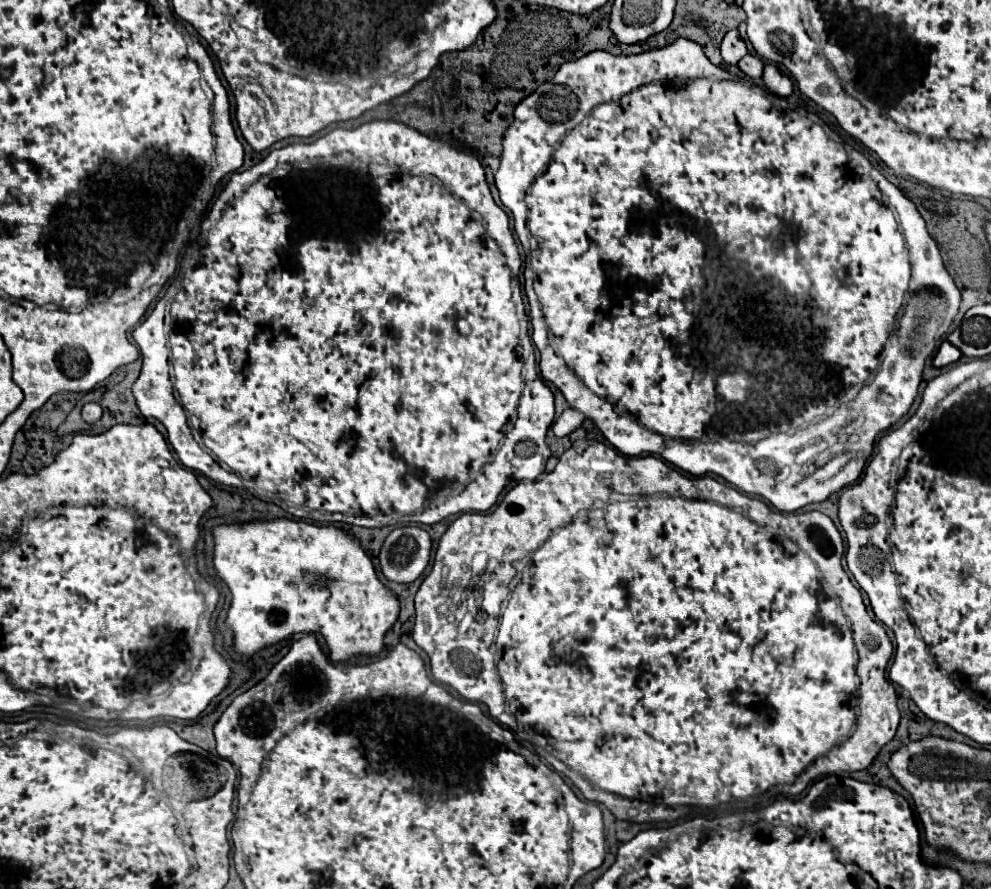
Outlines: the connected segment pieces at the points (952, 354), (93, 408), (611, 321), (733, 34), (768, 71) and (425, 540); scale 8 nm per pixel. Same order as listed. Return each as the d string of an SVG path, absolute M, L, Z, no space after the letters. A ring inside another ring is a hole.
M945 340L945 342L941 344L941 348L939 348L935 360L933 360L933 366L935 366L935 368L943 368L943 366L947 366L947 364L957 362L961 356L963 356L961 350L959 350L957 346L953 346L951 342Z
M91 402L91 404L85 404L85 406L83 406L81 414L83 414L83 420L85 420L85 422L89 422L89 424L95 424L95 422L99 422L99 420L101 420L101 414L103 414L103 410L101 410L101 406L99 406L99 404Z
M679 38L679 40L675 40L675 42L673 42L673 44L669 44L669 46L665 46L665 48L655 48L655 50L649 50L649 52L643 52L643 54L631 54L631 56L623 56L623 54L621 54L621 56L615 56L615 54L609 54L609 52L605 52L605 50L595 50L595 52L589 52L589 54L585 54L585 56L581 56L581 58L579 58L579 60L575 60L575 62L565 62L565 64L563 64L563 66L561 66L561 68L559 68L559 70L557 70L557 74L555 74L555 76L553 76L553 78L551 78L551 80L549 80L549 82L545 82L545 84L543 84L543 86L539 86L539 88L537 88L537 90L535 90L535 92L533 92L533 94L531 94L531 96L527 96L527 98L525 98L525 100L521 100L521 102L519 102L519 106L517 106L517 108L515 108L515 122L513 122L513 124L511 124L511 126L509 126L509 130L507 130L507 132L505 132L505 138L503 138L503 154L501 154L501 166L499 166L499 170L497 170L497 174L495 174L495 186L497 186L497 188L499 188L499 196L501 196L501 202L503 202L503 206L507 206L507 208L509 208L509 210L511 210L511 214L513 214L513 226L515 226L515 232L517 232L517 236L519 236L519 241L520 241L520 243L521 243L521 244L523 244L523 248L524 248L524 249L525 249L525 251L526 251L526 252L527 252L527 259L526 259L526 264L525 264L525 268L524 268L524 271L523 271L523 275L524 275L524 278L525 278L525 280L526 280L526 281L525 281L525 283L524 283L524 290L525 290L525 293L526 293L526 296L527 296L527 298L528 298L528 301L529 301L529 307L530 307L530 309L529 309L529 318L530 318L530 322L531 322L531 324L532 324L532 328L533 328L533 342L535 342L535 346L536 346L536 348L537 348L537 350L539 350L539 354L541 354L541 360L539 360L539 368L541 368L541 376L543 376L543 380L547 380L547 382L551 382L551 384L555 384L555 386L557 386L557 388L559 388L559 390L561 390L561 392L563 392L563 396L565 396L565 400L567 400L567 402L569 402L569 406L571 406L571 408L575 408L575 410L579 410L579 412L583 412L583 414L585 414L585 418L587 418L587 420L591 420L591 422L593 422L593 424L595 424L595 426L597 426L597 428L599 428L599 430L601 430L601 432L603 432L603 436L605 436L605 438L607 438L607 440L609 440L609 442L611 442L611 444L613 444L613 446L615 446L615 448L617 448L617 450L621 450L621 452L623 452L623 454L627 454L627 456L641 456L641 454L643 454L643 452L649 452L649 454L659 454L659 456L663 456L663 458L665 458L665 460L667 460L667 462L671 462L671 464L675 464L675 466L677 466L677 468L681 468L681 470L685 470L685 472L689 472L689 474L693 474L693 476L703 476L703 474L717 474L717 476L721 476L721 478L725 478L725 480L727 480L727 482L729 482L729 484L733 484L733 486L735 486L735 488L739 488L739 490L741 490L741 492L745 492L745 494L751 494L751 496L761 496L761 498L765 498L765 500L767 500L767 502L771 502L771 504L773 504L773 506L775 506L775 508L777 508L777 510L781 510L781 512L795 512L795 510L799 510L799 508L803 508L803 506L807 506L807 504L813 504L813 502L823 502L823 500L827 500L827 498L829 498L829 496L831 496L831 494L835 494L835 492L839 492L839 490L843 490L843 488L845 488L845 486L849 486L849 484L853 484L853 482L855 482L855 480L857 480L857 478L859 478L859 474L861 474L861 470L863 470L863 466L865 466L865 462L867 462L867 460L869 460L869 456L871 456L871 454L873 454L873 446L875 446L875 440L877 440L877 438L879 438L879 436L881 436L881 434L883 434L883 432L885 432L885 430L889 430L889 428L891 428L891 426L893 426L893 424L897 424L897 422L899 422L899 420L901 420L901 418L903 418L903 416L905 416L905 414L907 414L907 412L909 412L909 408L911 408L911 404L913 404L913 400L915 400L915 396L917 396L917 388L919 388L919 382L921 382L921 374L923 374L923 364L925 364L925 358L929 358L929 356L933 356L933 352L935 352L935 350L937 350L937 344L939 344L939 340L941 340L941 338L943 338L943 336L945 336L945 332L947 332L947 330L949 330L949 326L951 326L951 322L953 322L953 318L955 318L955 316L957 316L957 312L959 312L959 302L961 302L961 292L959 292L959 288L957 288L957 286L955 286L955 282L953 282L953 278L951 278L951 274L949 274L949 272L947 272L947 268L945 268L945 264L943 264L943 258L941 258L941 254L939 254L939 248L937 248L937 244L935 244L935 240L933 240L933 238L931 238L931 236L929 236L929 232L927 232L927 226L925 226L925 220L923 220L923 216L921 216L921 214L919 214L919 210L917 210L917 208L915 208L915 204L913 204L913 202L911 202L911 200L909 200L909 198L907 198L907 196L903 196L903 192L901 192L901 190L899 190L899 188L897 188L897 186L893 186L893 184L891 184L891 182L889 182L889 180L885 180L885 178L883 178L883 176L881 176L881 173L880 173L880 172L877 172L877 170L875 170L875 168L874 168L874 167L873 167L873 166L872 166L872 165L871 165L871 163L870 163L870 162L869 162L869 160L868 160L868 159L867 159L867 158L866 158L866 157L865 157L865 156L864 156L864 155L863 155L863 154L862 154L862 153L861 153L861 152L860 152L860 151L858 151L858 150L855 150L855 149L853 149L853 148L852 148L852 147L851 147L851 146L850 146L850 145L848 145L848 144L846 144L846 143L844 143L844 142L840 142L840 141L838 141L838 140L832 140L832 138L831 138L831 137L829 137L829 136L828 136L828 135L827 135L827 134L826 134L826 132L825 132L825 130L824 130L824 129L823 129L823 127L822 127L822 125L820 125L820 124L818 124L818 123L815 123L815 122L813 122L813 120L811 120L811 119L810 119L810 117L809 117L809 114L808 114L808 112L807 112L807 111L805 111L805 110L803 110L803 109L798 109L798 110L785 110L785 108L781 108L781 106L779 106L779 98L777 98L777 96L773 96L773 98L771 98L771 96L769 96L769 94L767 94L767 92L765 92L765 90L761 90L761 88L759 88L759 86L755 86L755 84L753 84L753 82L749 82L749 80L747 80L747 78L737 78L737 76L731 76L731 74L727 74L727 72L725 72L725 70L721 70L721 68L717 68L717 66L713 66L713 64L711 64L711 62L709 62L709 58L707 58L707 56L705 56L705 54L703 54L703 48L701 48L701 46L699 46L699 44L697 44L697 42L691 42L691 40L687 40L687 38ZM715 248L719 248L719 252L721 252L721 256L713 256L713 250L715 250ZM904 301L905 301L905 302L907 302L907 304L905 304L905 308L903 308L903 314L901 314L901 320L899 320L899 328L897 328L897 330L895 330L895 334L893 334L893 336L891 336L891 340L893 340L893 338L895 338L895 340L897 340L897 342L893 342L893 348L891 348L891 346L889 346L889 348L885 348L885 356L883 356L883 357L882 357L882 355L881 355L881 352L882 352L882 350L883 350L883 344L885 344L885 342L887 342L887 338L889 338L889 334L891 334L891 330L893 330L893 328L895 328L895 318L897 318L897 312L899 312L899 306L901 306L901 304L903 304L903 303L904 303ZM839 366L867 366L867 368L863 368L863 370L869 370L869 372L873 372L873 374L869 374L869 378L867 378L867 380L865 380L865 382L863 382L863 384L853 384L853 382L851 382L851 384L841 384L841 386L851 386L851 388L845 388L845 390L843 390L843 392L841 392L841 394L839 394L839 396L833 396L833 394L831 394L831 393L830 393L830 394L828 394L828 396L827 396L827 397L826 397L826 399L825 399L825 400L824 400L824 401L823 401L823 402L821 402L821 403L819 403L819 404L817 404L817 405L812 405L812 406L810 406L810 407L809 407L809 408L808 408L808 409L805 409L805 410L804 410L804 411L803 411L803 410L801 410L801 412L803 412L803 413L801 413L801 414L800 414L800 415L798 415L798 416L796 416L796 417L794 417L794 418L793 418L793 412L795 412L795 410L793 410L793 406L795 406L795 390L797 390L797 404L801 404L801 406L803 406L803 404L807 404L807 402L811 402L811 400L813 400L813 398L819 398L819 388L823 388L823 382L827 382L827 378L835 378L835 372L841 372L841 370L839 370ZM809 452L841 452L841 454L839 454L839 456L835 456L835 458L831 458L831 460L827 460L827 462L825 462L825 464L823 464L823 466L819 466L819 460L817 460L817 468L815 468L815 470L813 470L813 472L809 472L809 468L807 468L807 466L809 466ZM797 466L805 466L805 468L807 468L807 470L805 470L805 468L803 468L803 470L801 470L801 472L799 472L799 474L797 474Z
M737 30L727 32L723 42L721 42L723 60L727 64L737 64L745 54L747 54L747 46L745 46L745 40L739 36L739 32Z
M765 64L765 70L763 70L761 80L777 96L789 96L793 92L793 80L791 80L791 76L787 76L775 64Z
M401 526L387 536L379 562L389 580L413 582L427 568L429 556L431 536L419 526Z

